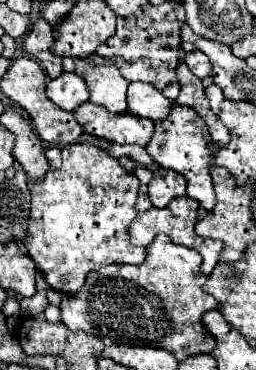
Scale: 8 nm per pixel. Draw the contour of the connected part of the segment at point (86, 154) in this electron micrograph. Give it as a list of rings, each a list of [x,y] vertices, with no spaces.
[[[90,144],[62,148],[62,168],[50,170],[40,184],[28,182],[32,208],[24,244],[56,292],[72,296],[92,270],[108,264],[142,264],[146,248],[128,242],[128,226],[138,216],[138,186],[138,178],[128,174],[116,158]]]

